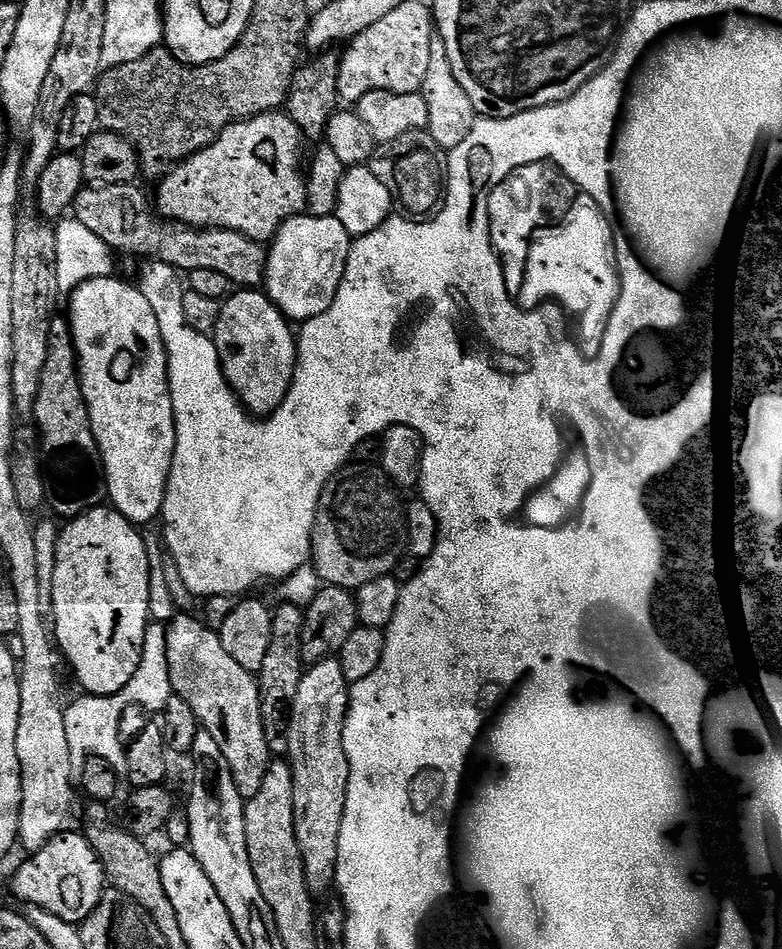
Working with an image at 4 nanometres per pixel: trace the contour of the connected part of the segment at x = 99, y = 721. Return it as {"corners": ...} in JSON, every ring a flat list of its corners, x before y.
{"corners":[[160,622,149,623,146,638,142,642,142,662,130,678,130,682,118,694,113,696,90,696,80,694,80,697,64,709,66,722,66,738,70,742,70,754,73,761,83,762,92,756,110,762,118,770,126,766,128,749,125,741,120,741,120,723,128,712,131,704,137,704,148,712,163,713,166,702,174,695,170,682,170,670,166,662,167,627]]}

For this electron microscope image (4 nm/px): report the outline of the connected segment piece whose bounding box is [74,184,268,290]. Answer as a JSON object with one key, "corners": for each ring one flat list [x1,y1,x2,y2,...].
{"corners":[[106,184,103,186,85,186,81,188,74,205,74,219,82,222,86,230,98,234,113,253,125,252,128,256,148,256,149,261,168,264,171,268,187,274,194,270,218,270,226,274,234,286,244,290,256,290,264,284,264,275,268,269,268,248,259,240,251,240,237,232,218,230,217,228,190,228,186,224,165,222,158,215,153,201,136,184]]}

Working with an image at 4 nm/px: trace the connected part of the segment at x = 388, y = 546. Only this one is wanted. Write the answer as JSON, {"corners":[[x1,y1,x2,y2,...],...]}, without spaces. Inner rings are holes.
{"corners":[[345,466,328,481,316,507,312,527,311,567,325,585,357,590,367,583,395,573,396,563,406,556,408,531,406,530,405,501,400,501,397,489,384,473,383,467,352,468]]}

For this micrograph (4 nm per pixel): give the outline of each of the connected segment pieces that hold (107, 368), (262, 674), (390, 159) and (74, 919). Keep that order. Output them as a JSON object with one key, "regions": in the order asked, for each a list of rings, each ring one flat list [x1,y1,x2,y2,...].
{"regions":[[[103,276,78,286,70,296,70,323,80,358,80,385,104,459,108,500,130,523,145,526,164,510,176,423,158,318,135,283,116,279]],[[281,603,272,613,270,646,262,670,258,674,260,682,260,705,262,706,262,726,266,730,268,748,273,757,280,758,287,753,288,713,292,710,294,694,298,694,298,682,302,682,306,665,302,658,302,630,304,629,304,608,298,605]],[[428,131,402,134,402,138,394,138,385,144,377,143,376,153,372,155,370,167,372,173,382,181,382,186,390,190,395,207,405,217,428,218,440,211,448,187,448,157,446,150,438,146,438,142,434,142,434,138]],[[65,830,60,835,50,838,46,846,31,853,28,861,12,876,12,892,24,903,34,908,41,908,62,922,74,925,83,924,106,891,104,867,88,839,79,831]]]}

